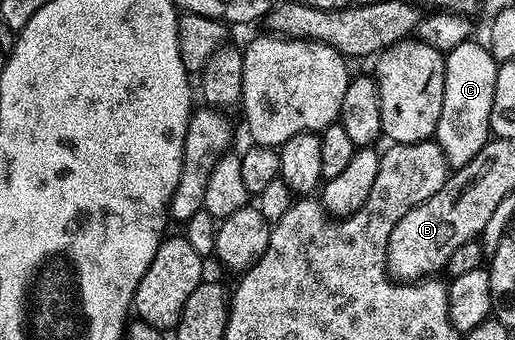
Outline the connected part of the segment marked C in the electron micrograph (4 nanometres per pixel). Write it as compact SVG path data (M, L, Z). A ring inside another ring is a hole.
M469 41L444 55L442 113L434 141L442 149L449 168L464 167L487 145L492 126L490 109L494 105L497 61L483 42Z

